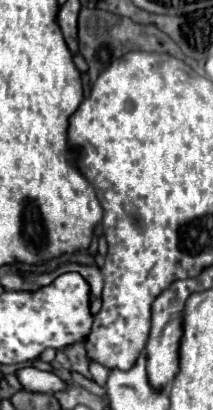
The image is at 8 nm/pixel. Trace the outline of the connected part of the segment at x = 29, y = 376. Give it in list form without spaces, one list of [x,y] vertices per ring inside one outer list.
[[[26,364],[24,368],[18,368],[16,378],[22,384],[22,388],[28,390],[28,392],[52,392],[54,394],[54,392],[64,392],[64,390],[70,388],[54,372],[38,370],[32,364]]]

